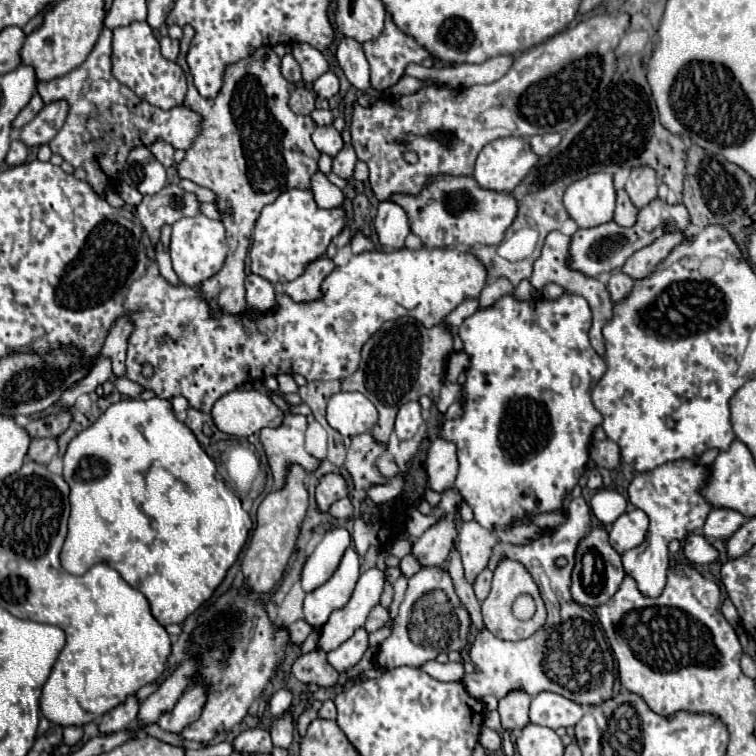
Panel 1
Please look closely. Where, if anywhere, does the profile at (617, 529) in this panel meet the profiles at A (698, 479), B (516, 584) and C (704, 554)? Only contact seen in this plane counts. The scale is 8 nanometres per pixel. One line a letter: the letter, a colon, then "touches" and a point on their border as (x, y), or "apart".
A: touches (644, 534)
B: apart
C: apart

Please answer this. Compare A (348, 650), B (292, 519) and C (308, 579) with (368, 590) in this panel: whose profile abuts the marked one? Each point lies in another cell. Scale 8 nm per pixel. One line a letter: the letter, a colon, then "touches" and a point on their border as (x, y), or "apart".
A: touches (346, 640)
B: apart
C: apart

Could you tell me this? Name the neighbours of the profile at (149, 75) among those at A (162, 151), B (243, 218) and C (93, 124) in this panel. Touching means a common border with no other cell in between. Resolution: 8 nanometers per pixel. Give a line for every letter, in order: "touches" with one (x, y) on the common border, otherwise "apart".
A: apart
B: touches (186, 89)
C: touches (129, 87)

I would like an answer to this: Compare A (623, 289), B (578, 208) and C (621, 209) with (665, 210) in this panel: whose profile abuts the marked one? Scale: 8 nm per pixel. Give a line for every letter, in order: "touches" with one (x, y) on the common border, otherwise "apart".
A: touches (612, 271)
B: touches (596, 225)
C: touches (623, 225)

